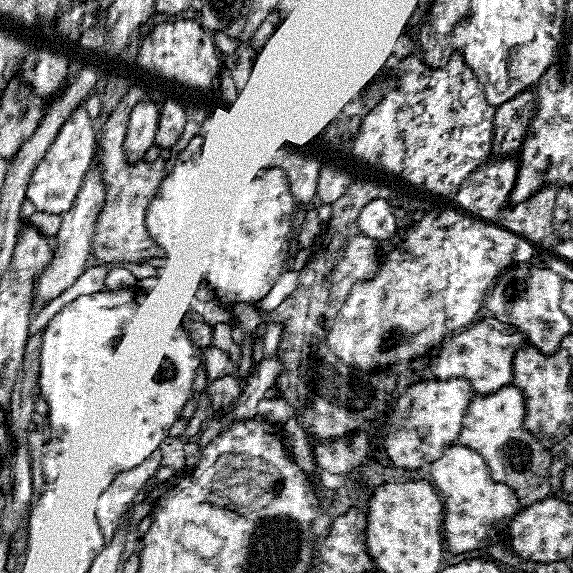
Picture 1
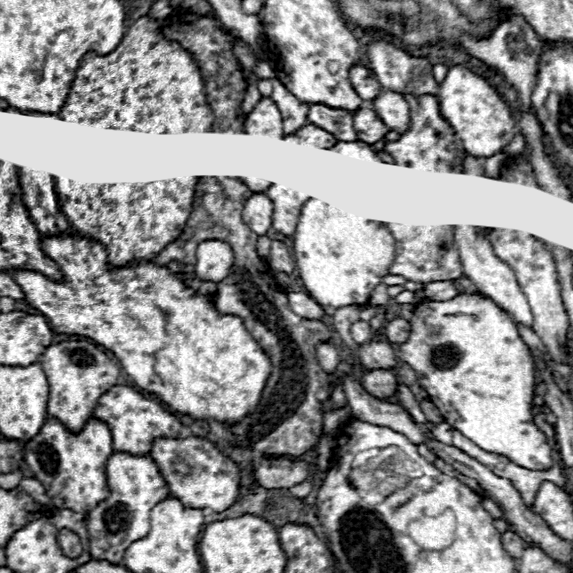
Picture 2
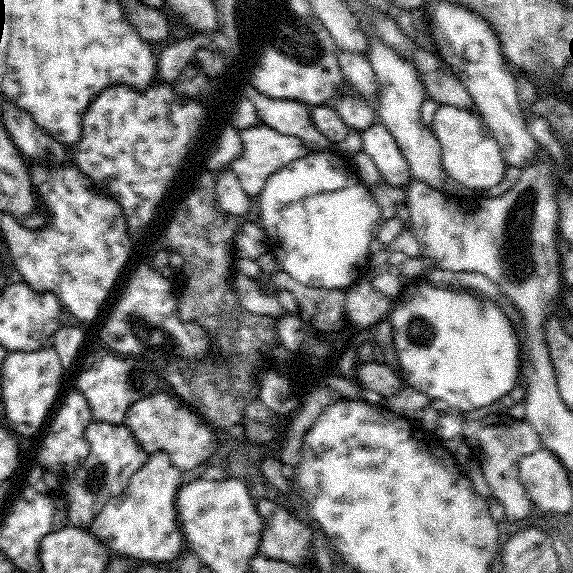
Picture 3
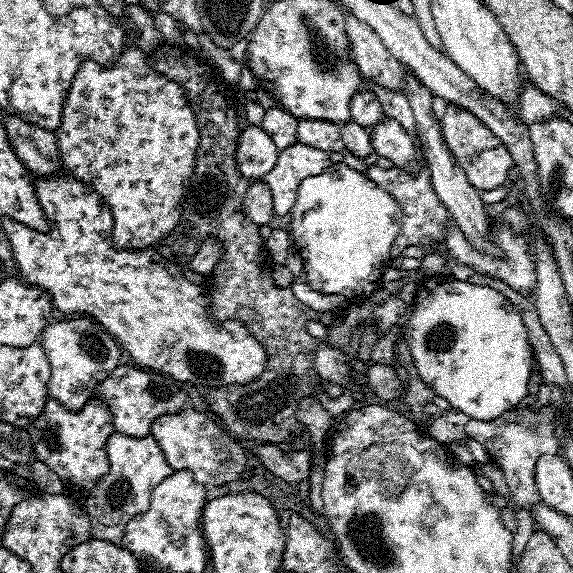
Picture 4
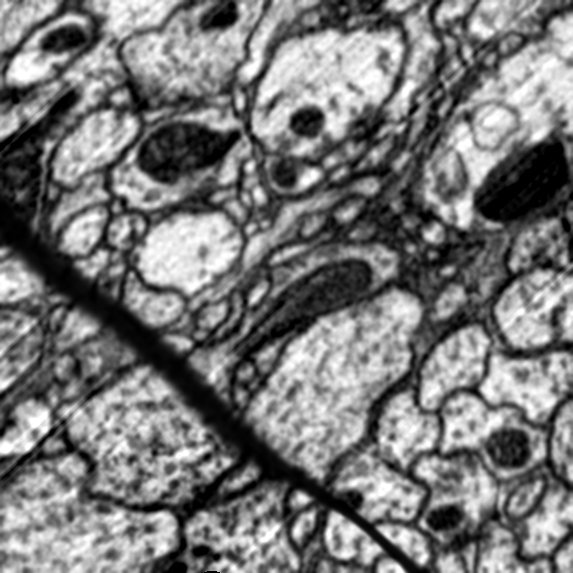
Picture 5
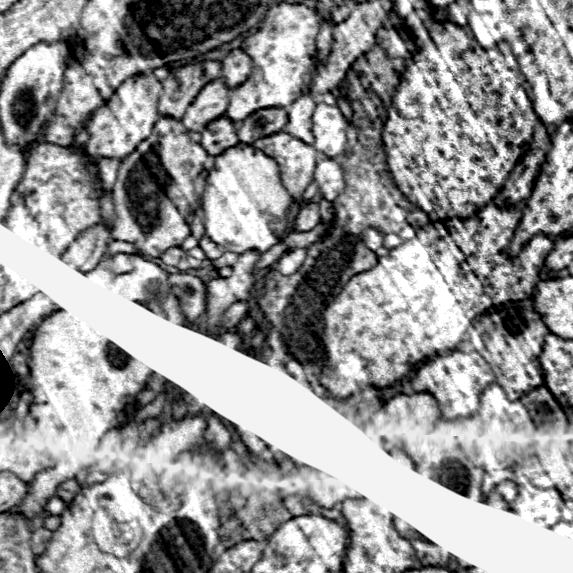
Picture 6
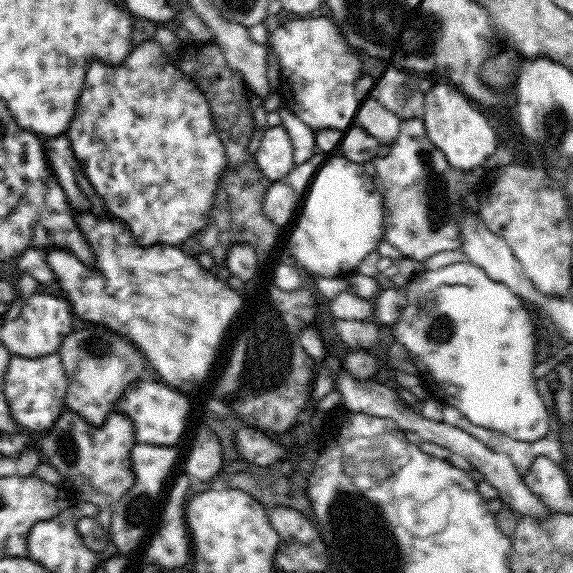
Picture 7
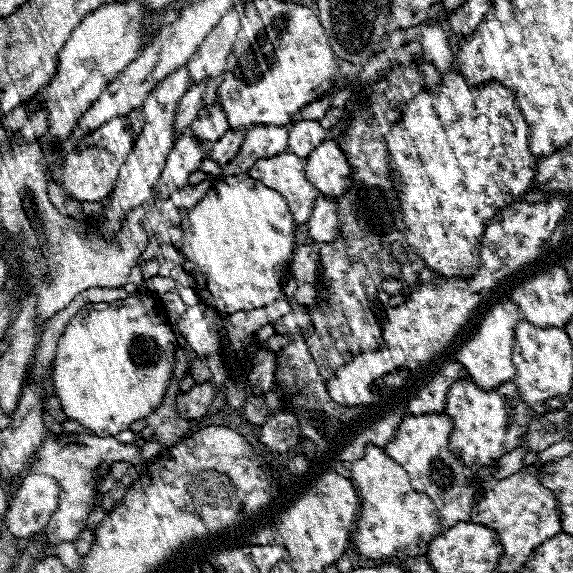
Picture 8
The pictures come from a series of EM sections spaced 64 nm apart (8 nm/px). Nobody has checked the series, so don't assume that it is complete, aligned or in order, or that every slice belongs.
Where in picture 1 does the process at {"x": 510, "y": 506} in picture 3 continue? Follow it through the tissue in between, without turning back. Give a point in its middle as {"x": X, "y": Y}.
{"x": 110, "y": 508}

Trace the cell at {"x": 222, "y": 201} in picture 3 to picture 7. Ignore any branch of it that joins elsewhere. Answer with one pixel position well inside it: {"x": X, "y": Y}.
{"x": 278, "y": 204}

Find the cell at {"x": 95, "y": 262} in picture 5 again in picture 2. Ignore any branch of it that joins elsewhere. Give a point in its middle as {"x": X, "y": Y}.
{"x": 310, "y": 44}

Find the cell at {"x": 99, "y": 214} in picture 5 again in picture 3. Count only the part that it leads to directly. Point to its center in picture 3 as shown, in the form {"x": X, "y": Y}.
{"x": 379, "y": 143}

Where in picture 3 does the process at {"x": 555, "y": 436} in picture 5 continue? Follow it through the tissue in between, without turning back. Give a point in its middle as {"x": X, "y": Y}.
{"x": 73, "y": 558}

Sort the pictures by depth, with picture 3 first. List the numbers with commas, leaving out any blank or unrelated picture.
3, 8, 4, 1, 2, 7, 6, 5

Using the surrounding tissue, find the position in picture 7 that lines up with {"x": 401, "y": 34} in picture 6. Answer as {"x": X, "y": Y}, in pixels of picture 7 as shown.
{"x": 199, "y": 51}

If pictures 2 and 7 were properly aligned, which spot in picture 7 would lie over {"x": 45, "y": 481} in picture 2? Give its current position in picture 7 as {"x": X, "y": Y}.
{"x": 64, "y": 472}

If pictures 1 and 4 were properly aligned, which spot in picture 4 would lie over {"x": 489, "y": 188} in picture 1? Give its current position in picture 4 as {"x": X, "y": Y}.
{"x": 75, "y": 213}

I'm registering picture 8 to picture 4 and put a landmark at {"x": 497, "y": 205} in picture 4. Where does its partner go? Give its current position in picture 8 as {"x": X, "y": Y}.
{"x": 82, "y": 214}

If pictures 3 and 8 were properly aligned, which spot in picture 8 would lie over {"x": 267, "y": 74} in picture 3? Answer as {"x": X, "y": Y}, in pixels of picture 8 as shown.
{"x": 282, "y": 99}

